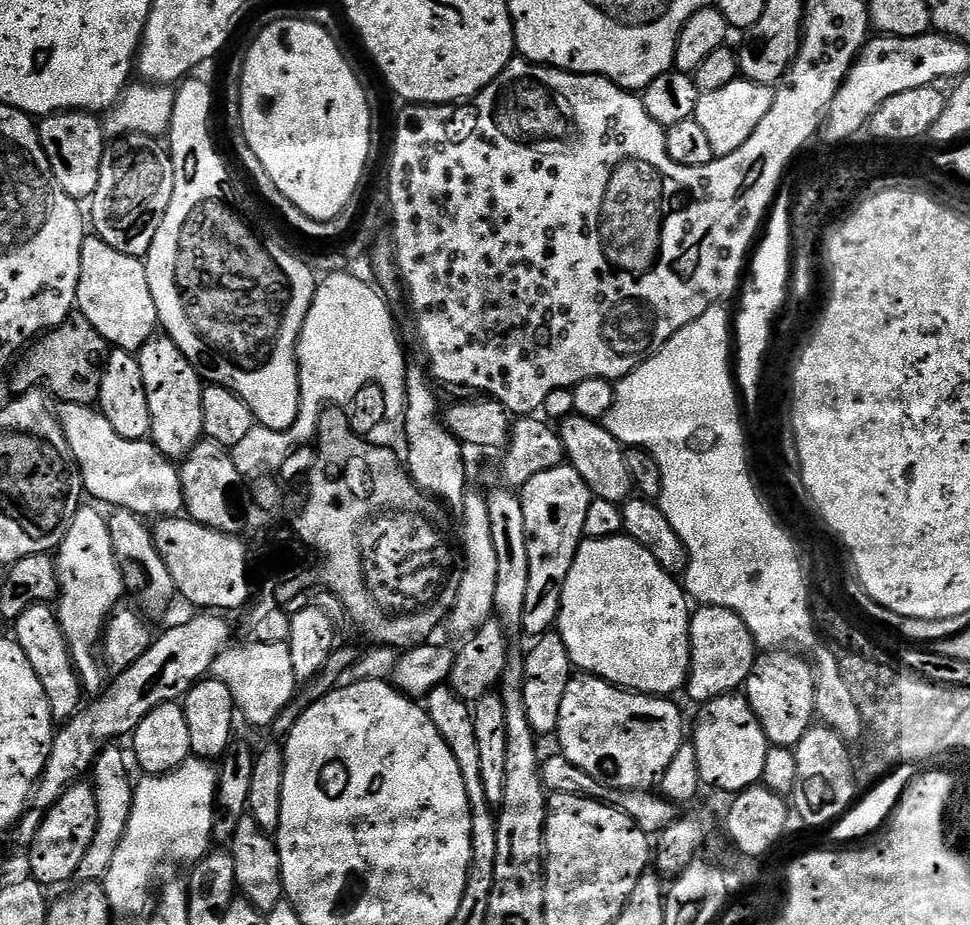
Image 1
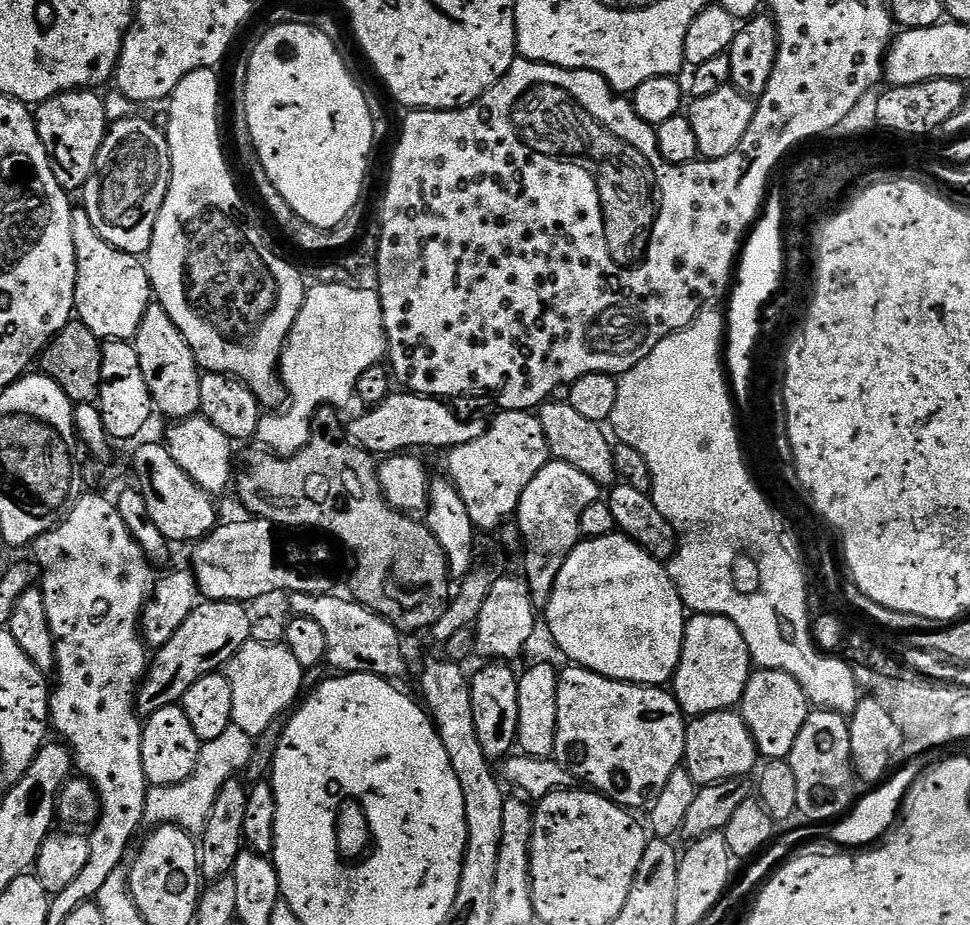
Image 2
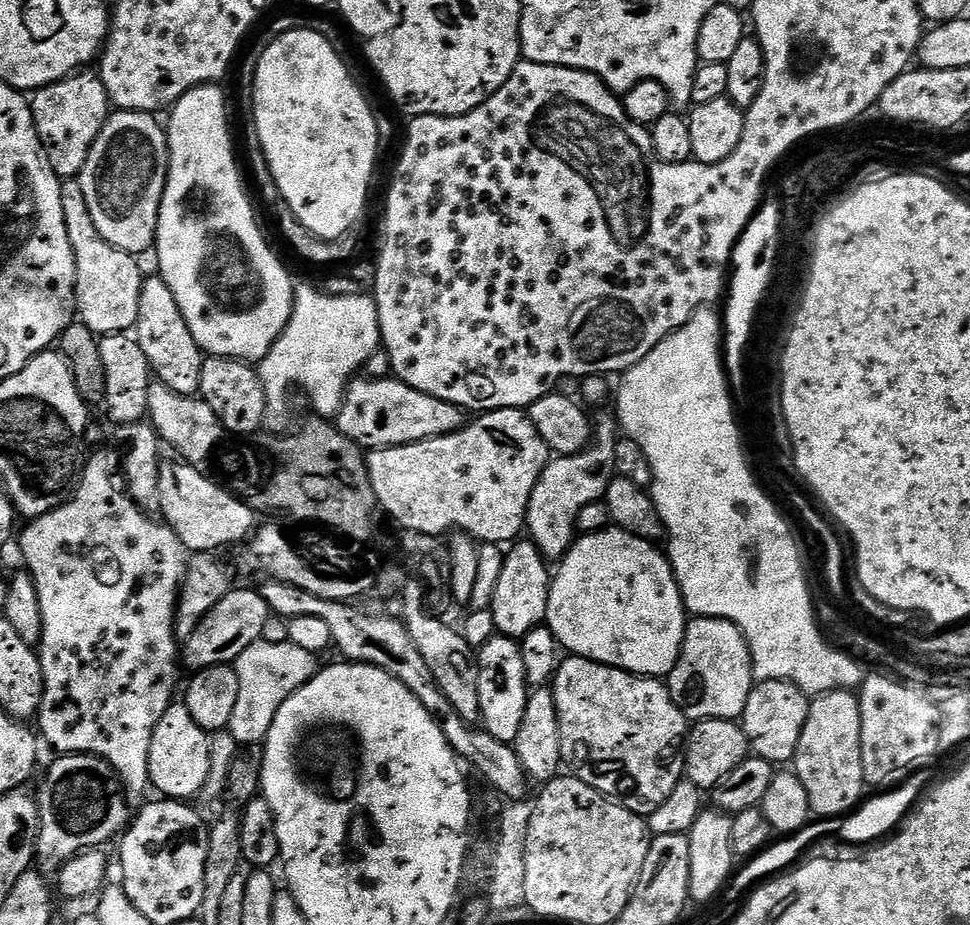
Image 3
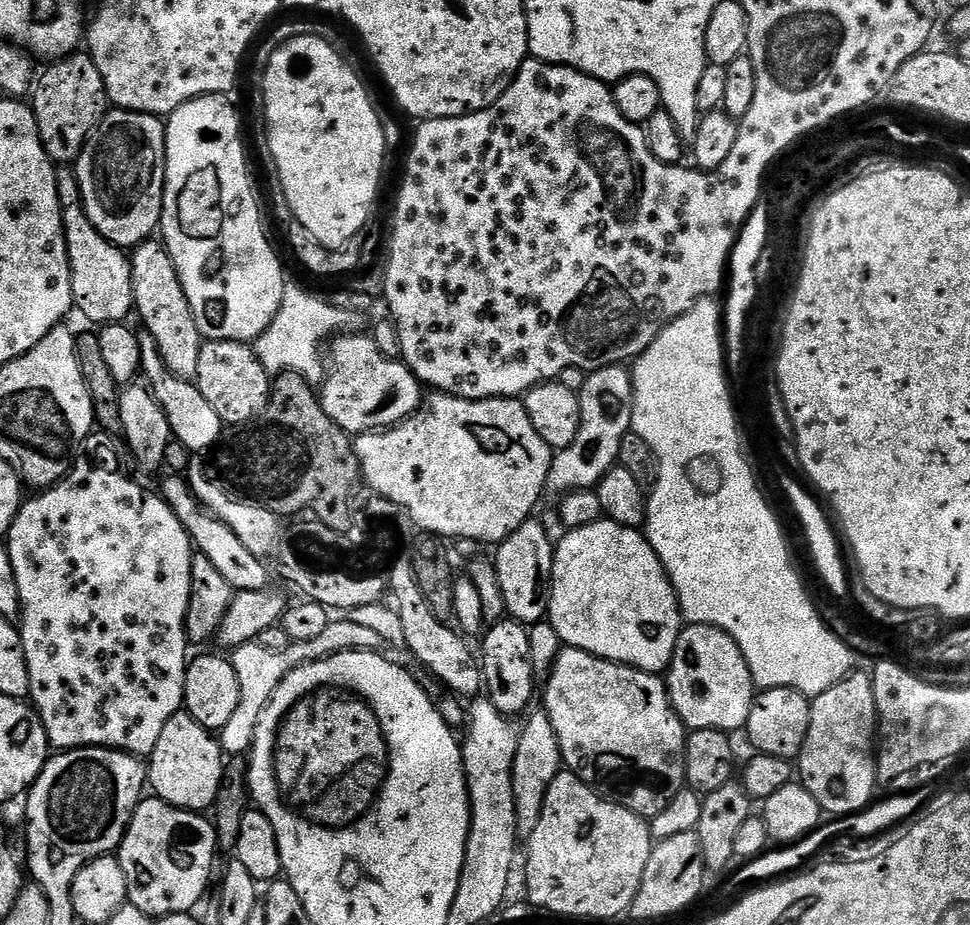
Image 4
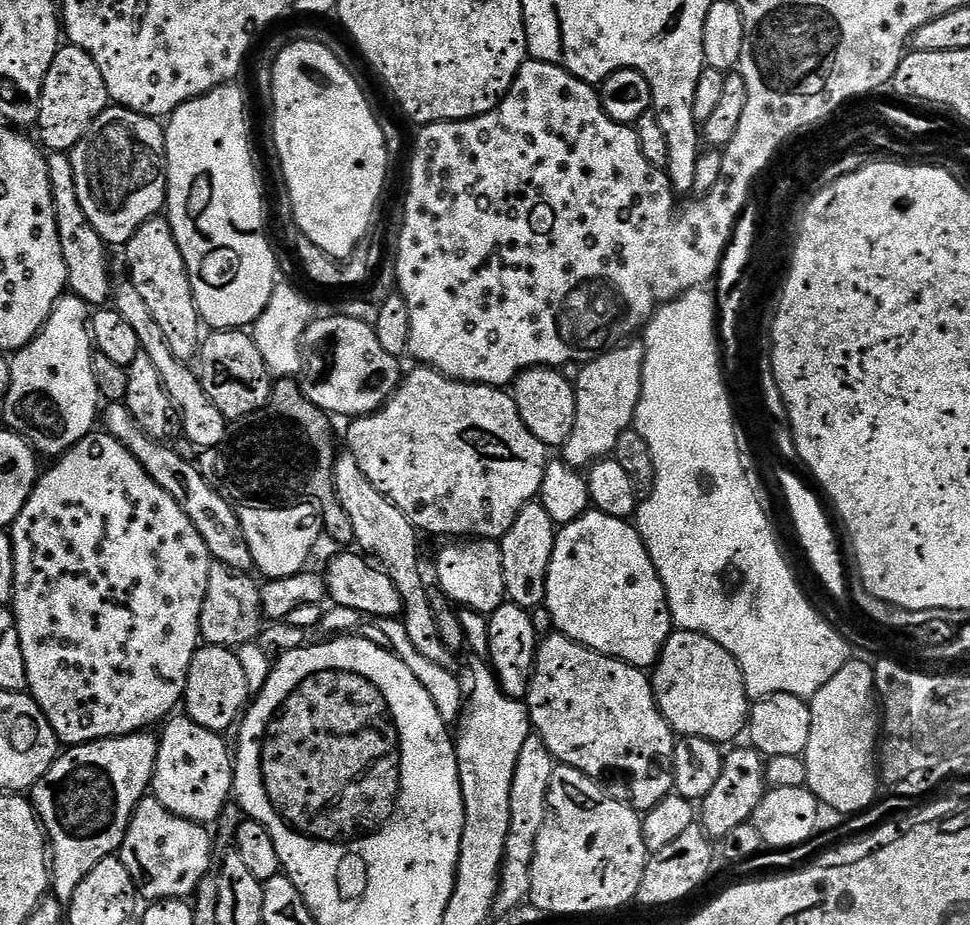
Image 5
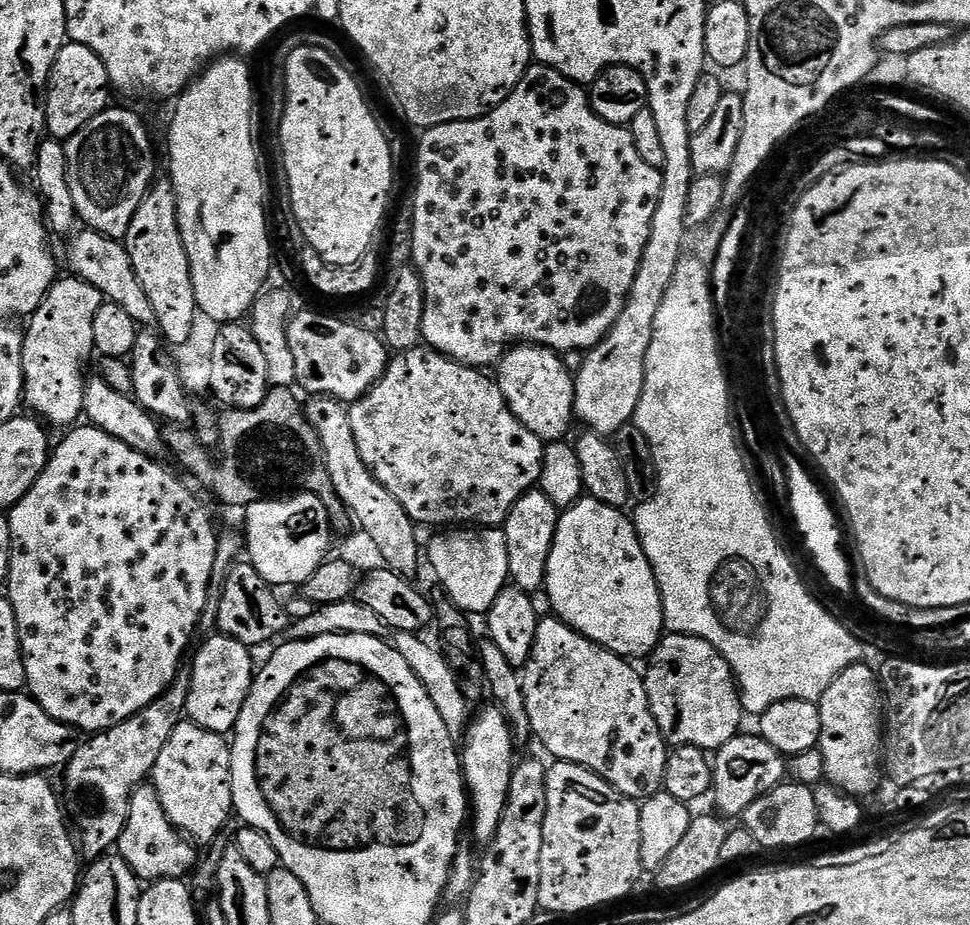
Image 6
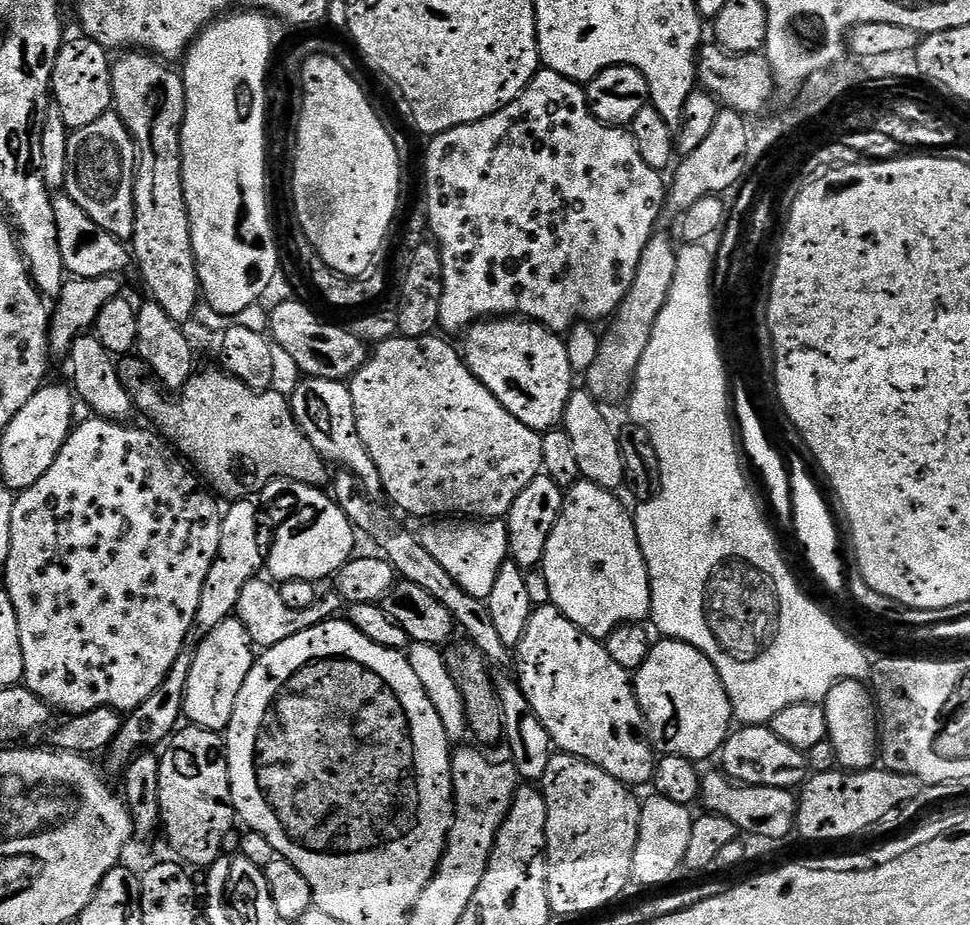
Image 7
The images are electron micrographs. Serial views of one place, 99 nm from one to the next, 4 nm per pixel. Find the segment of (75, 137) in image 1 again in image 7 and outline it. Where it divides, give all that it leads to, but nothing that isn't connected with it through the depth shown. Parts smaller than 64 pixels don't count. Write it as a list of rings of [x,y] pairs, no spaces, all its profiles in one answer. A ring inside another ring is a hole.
[[[87,38],[79,39],[65,39],[52,71],[50,96],[54,101],[55,111],[60,113],[62,122],[66,122],[70,130],[90,126],[90,122],[98,122],[102,114],[111,112],[114,108],[112,102],[113,61],[110,59],[109,49]]]

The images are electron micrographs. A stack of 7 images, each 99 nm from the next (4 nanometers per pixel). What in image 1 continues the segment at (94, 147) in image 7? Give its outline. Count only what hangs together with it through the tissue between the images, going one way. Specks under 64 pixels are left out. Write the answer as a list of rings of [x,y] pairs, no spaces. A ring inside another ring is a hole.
[[[129,132],[126,136],[115,137],[105,147],[104,157],[102,158],[102,166],[98,174],[98,190],[94,190],[94,194],[90,197],[90,205],[92,204],[92,216],[90,212],[90,224],[94,227],[95,235],[106,242],[106,246],[114,246],[114,250],[118,250],[122,254],[130,254],[131,256],[147,257],[150,246],[154,242],[154,234],[158,234],[158,226],[162,222],[162,218],[166,214],[166,206],[170,206],[170,198],[174,194],[174,166],[172,165],[172,153],[167,147],[160,145],[161,141],[154,136],[143,136],[141,132]]]

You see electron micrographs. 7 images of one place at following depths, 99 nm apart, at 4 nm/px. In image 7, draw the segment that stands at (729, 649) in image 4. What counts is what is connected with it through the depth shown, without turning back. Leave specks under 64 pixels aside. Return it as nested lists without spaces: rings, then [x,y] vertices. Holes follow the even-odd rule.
[[[660,638],[651,645],[647,658],[634,672],[634,687],[644,719],[648,722],[648,730],[653,749],[666,756],[685,756],[687,760],[701,762],[707,756],[715,757],[724,747],[734,728],[732,703],[726,694],[726,686],[722,686],[722,678],[718,670],[714,670],[714,662],[706,658],[702,650],[690,646],[681,640]]]

